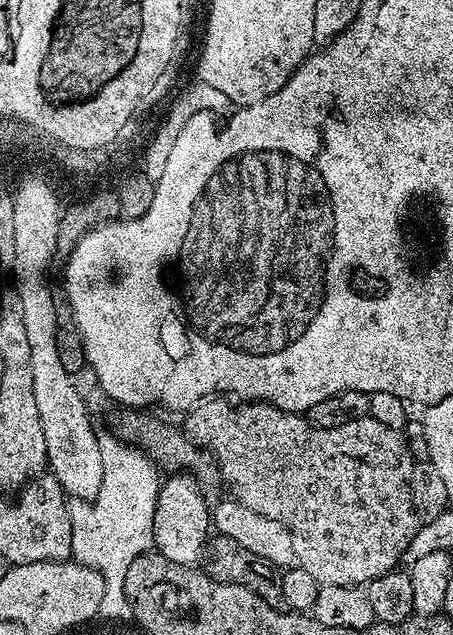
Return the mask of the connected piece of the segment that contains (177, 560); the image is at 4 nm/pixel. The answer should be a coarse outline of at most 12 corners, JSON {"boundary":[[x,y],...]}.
{"boundary":[[188,473],[162,481],[154,547],[196,565],[211,534],[211,508]]}

